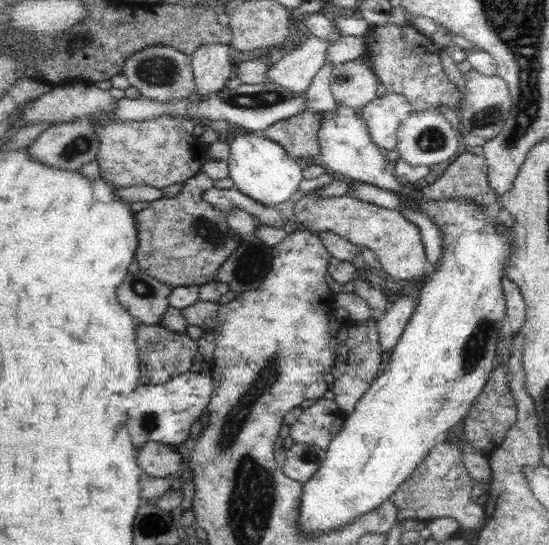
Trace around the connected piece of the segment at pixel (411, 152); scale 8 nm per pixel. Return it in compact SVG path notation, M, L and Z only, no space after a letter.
M414 110L405 118L397 130L397 145L394 156L402 157L414 166L432 166L442 163L450 156L455 157L463 146L459 130L444 117L440 110Z

